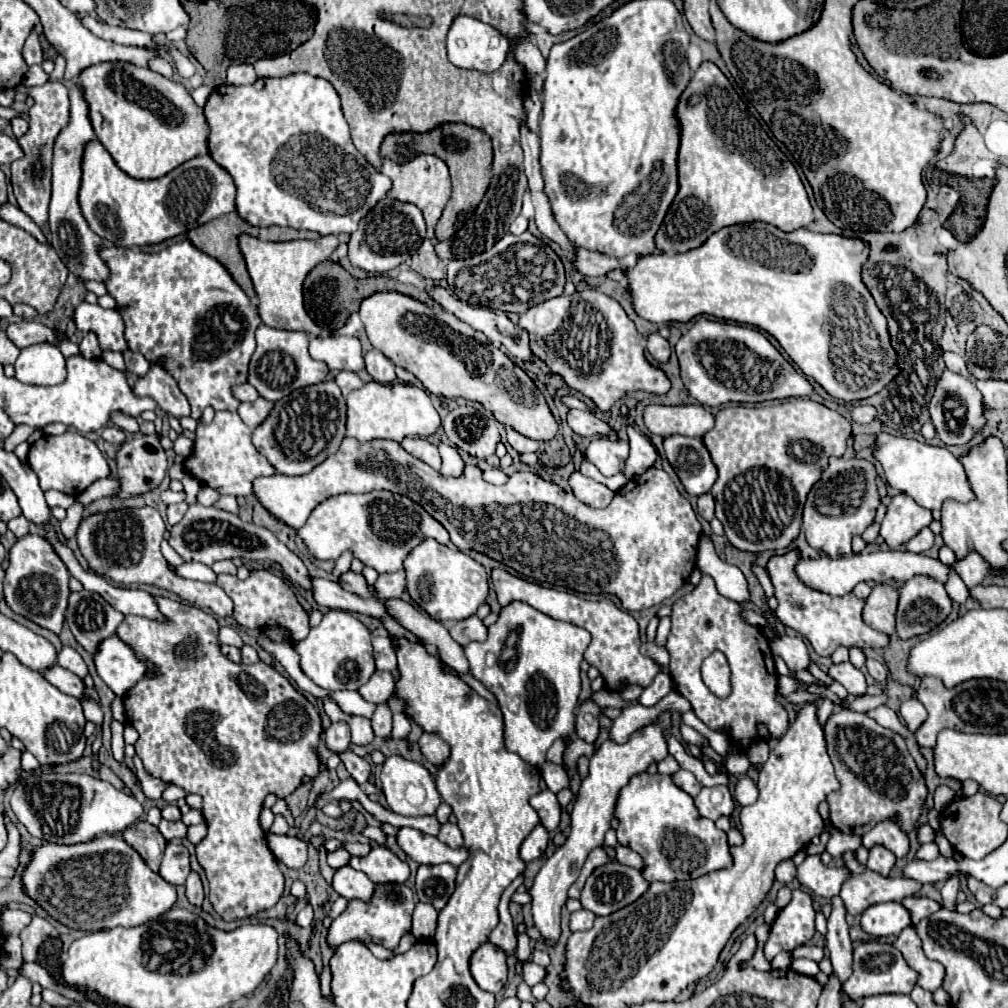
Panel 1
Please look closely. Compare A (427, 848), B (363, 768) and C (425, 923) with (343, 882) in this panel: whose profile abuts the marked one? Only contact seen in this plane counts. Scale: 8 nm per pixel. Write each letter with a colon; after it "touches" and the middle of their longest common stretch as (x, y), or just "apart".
A: apart
B: apart
C: apart

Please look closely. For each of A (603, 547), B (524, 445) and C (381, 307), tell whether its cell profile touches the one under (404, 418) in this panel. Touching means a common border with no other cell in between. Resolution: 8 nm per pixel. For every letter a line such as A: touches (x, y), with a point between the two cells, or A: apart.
A: touches (372, 439)
B: apart
C: touches (426, 390)

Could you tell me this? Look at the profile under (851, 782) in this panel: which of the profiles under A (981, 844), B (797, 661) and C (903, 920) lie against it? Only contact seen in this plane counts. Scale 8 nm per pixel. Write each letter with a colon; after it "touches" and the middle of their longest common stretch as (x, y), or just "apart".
A: apart
B: apart
C: apart

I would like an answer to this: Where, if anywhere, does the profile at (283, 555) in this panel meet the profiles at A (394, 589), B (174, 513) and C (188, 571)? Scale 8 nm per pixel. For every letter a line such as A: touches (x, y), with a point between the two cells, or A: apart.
A: apart
B: touches (182, 516)
C: touches (198, 562)

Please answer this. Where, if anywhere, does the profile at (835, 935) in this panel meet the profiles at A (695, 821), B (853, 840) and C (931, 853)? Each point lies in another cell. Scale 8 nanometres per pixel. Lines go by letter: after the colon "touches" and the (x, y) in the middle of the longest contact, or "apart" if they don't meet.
A: apart
B: apart
C: apart

